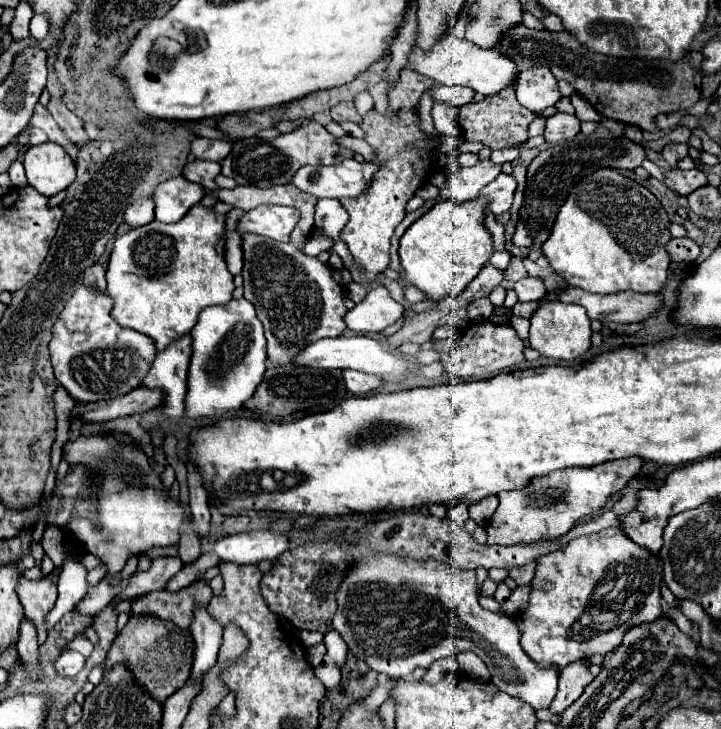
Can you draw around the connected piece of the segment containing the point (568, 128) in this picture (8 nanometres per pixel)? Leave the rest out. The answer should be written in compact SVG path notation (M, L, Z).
M555 113L547 119L545 141L559 143L563 139L573 139L579 133L579 119L569 113Z

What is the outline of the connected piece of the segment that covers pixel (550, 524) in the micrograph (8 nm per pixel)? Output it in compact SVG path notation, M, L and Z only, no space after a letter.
M627 457L595 467L569 467L539 477L539 485L535 485L535 489L529 483L521 491L501 491L497 495L499 507L487 525L487 545L529 545L569 533L579 519L601 511L613 493L639 475L641 465L643 459Z

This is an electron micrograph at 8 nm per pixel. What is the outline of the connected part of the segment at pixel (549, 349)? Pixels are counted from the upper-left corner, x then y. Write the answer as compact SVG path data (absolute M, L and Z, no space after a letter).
M547 301L533 311L527 341L535 351L539 351L545 357L575 361L583 357L585 351L591 347L591 321L585 315L585 309L581 305L565 305L561 301Z

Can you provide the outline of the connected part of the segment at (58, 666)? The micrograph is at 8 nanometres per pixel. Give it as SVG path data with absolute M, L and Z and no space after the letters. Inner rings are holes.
M63 651L55 661L55 671L59 677L75 677L85 665L85 657L77 651Z

